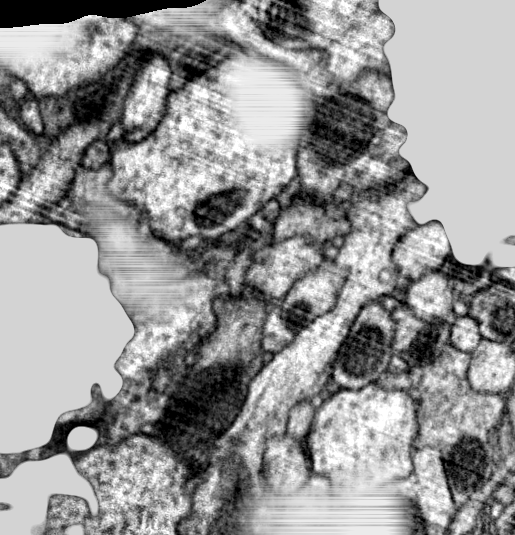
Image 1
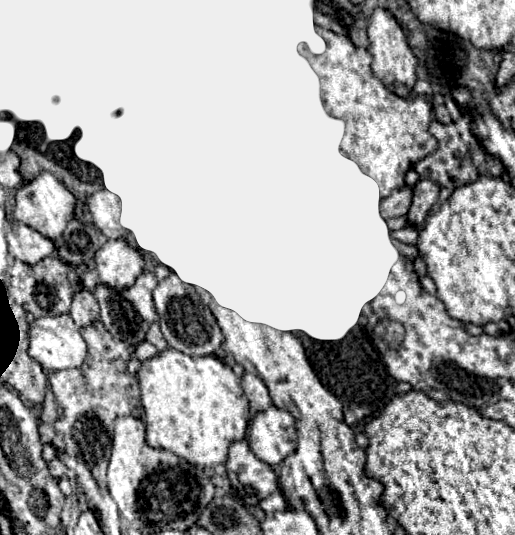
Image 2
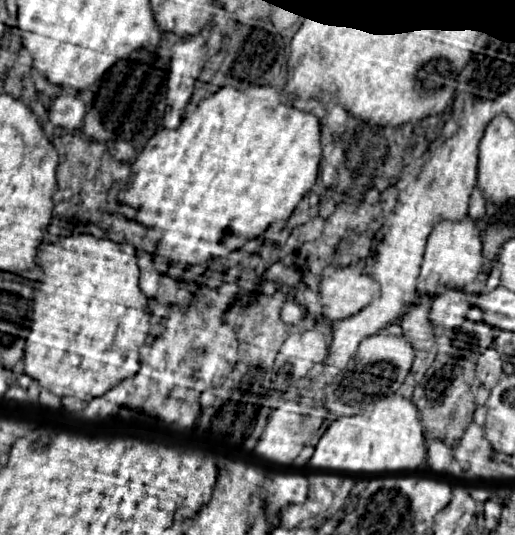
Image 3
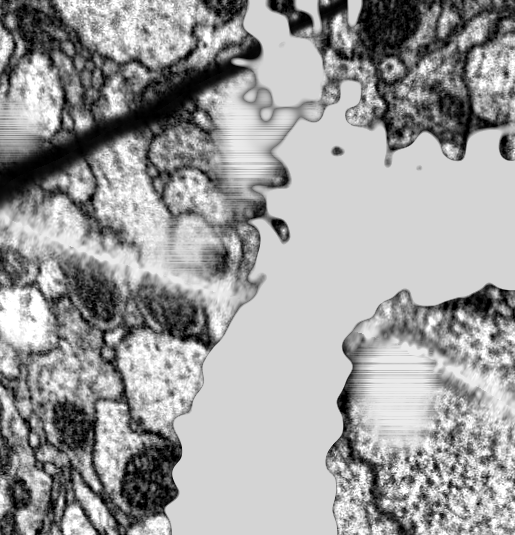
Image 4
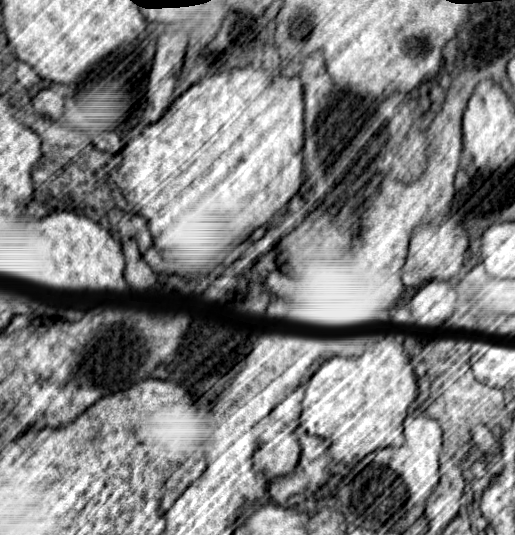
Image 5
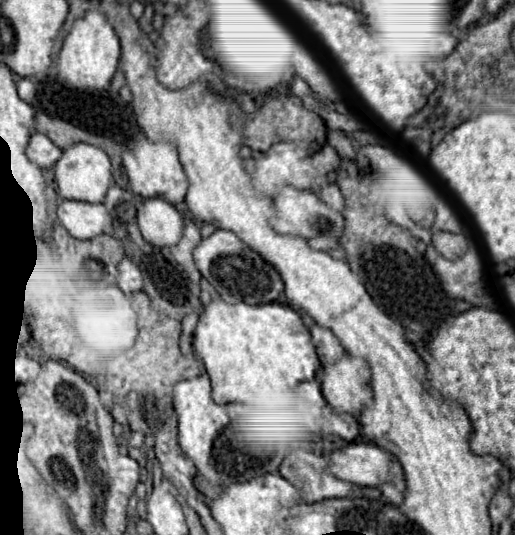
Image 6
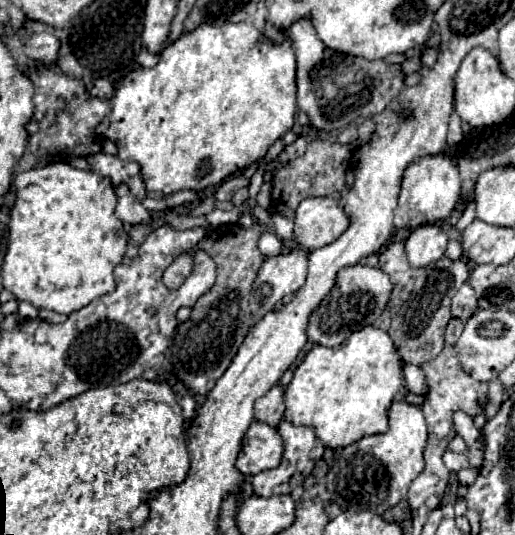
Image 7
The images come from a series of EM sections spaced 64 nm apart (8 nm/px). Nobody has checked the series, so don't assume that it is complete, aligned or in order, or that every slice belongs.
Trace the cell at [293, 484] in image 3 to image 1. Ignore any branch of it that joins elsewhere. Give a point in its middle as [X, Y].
[285, 463]

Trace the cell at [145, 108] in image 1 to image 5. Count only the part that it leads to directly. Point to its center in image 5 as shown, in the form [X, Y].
[168, 61]

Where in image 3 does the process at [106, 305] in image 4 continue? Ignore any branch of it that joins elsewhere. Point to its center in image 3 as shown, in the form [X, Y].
[443, 359]

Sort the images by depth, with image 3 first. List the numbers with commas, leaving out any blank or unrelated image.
3, 7, 5, 6, 4, 2, 1

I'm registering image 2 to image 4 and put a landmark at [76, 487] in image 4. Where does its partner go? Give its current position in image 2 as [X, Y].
[89, 498]

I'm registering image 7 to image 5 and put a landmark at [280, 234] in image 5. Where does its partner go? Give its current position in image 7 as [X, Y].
[273, 168]

